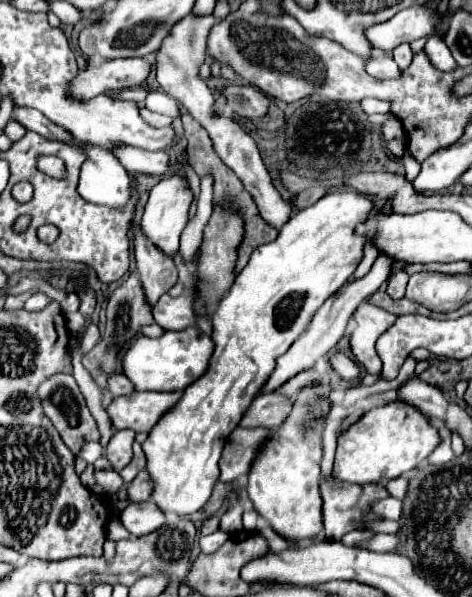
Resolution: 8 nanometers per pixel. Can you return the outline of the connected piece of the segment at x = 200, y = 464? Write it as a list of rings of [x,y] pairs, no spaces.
[[[336,191],[320,197],[312,207],[292,215],[290,223],[282,227],[278,239],[254,249],[248,265],[240,271],[240,275],[234,279],[234,285],[220,299],[214,313],[212,333],[216,349],[210,359],[208,371],[202,375],[202,379],[194,381],[184,391],[182,403],[178,403],[178,407],[174,407],[170,415],[164,415],[154,431],[150,431],[146,443],[142,443],[148,459],[146,469],[150,469],[150,475],[156,483],[154,495],[150,499],[164,513],[190,515],[202,509],[210,499],[212,487],[220,475],[218,459],[224,441],[238,427],[250,403],[266,385],[276,367],[276,359],[298,339],[298,335],[302,335],[302,331],[306,331],[310,319],[314,317],[314,311],[318,311],[326,297],[338,291],[338,287],[342,287],[342,283],[352,277],[358,263],[362,261],[366,237],[356,235],[356,227],[370,215],[374,215],[374,203],[376,201],[372,197],[360,195],[356,191]]]

